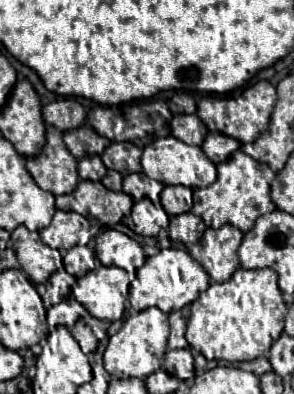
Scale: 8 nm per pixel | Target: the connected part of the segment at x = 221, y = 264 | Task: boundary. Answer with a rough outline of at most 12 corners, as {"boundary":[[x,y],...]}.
{"boundary":[[225,224],[201,238],[201,266],[213,282],[239,268],[243,232]]}

